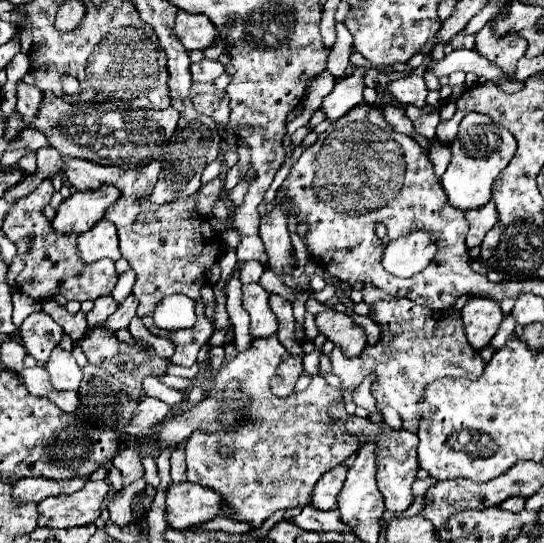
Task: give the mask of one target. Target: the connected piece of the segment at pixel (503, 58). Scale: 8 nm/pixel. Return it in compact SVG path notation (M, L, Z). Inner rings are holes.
M492 21L476 33L476 49L482 57L488 61L496 63L508 77L516 73L516 63L524 57L526 53L526 41L520 39L518 35L506 35L506 37L496 37L492 33Z

